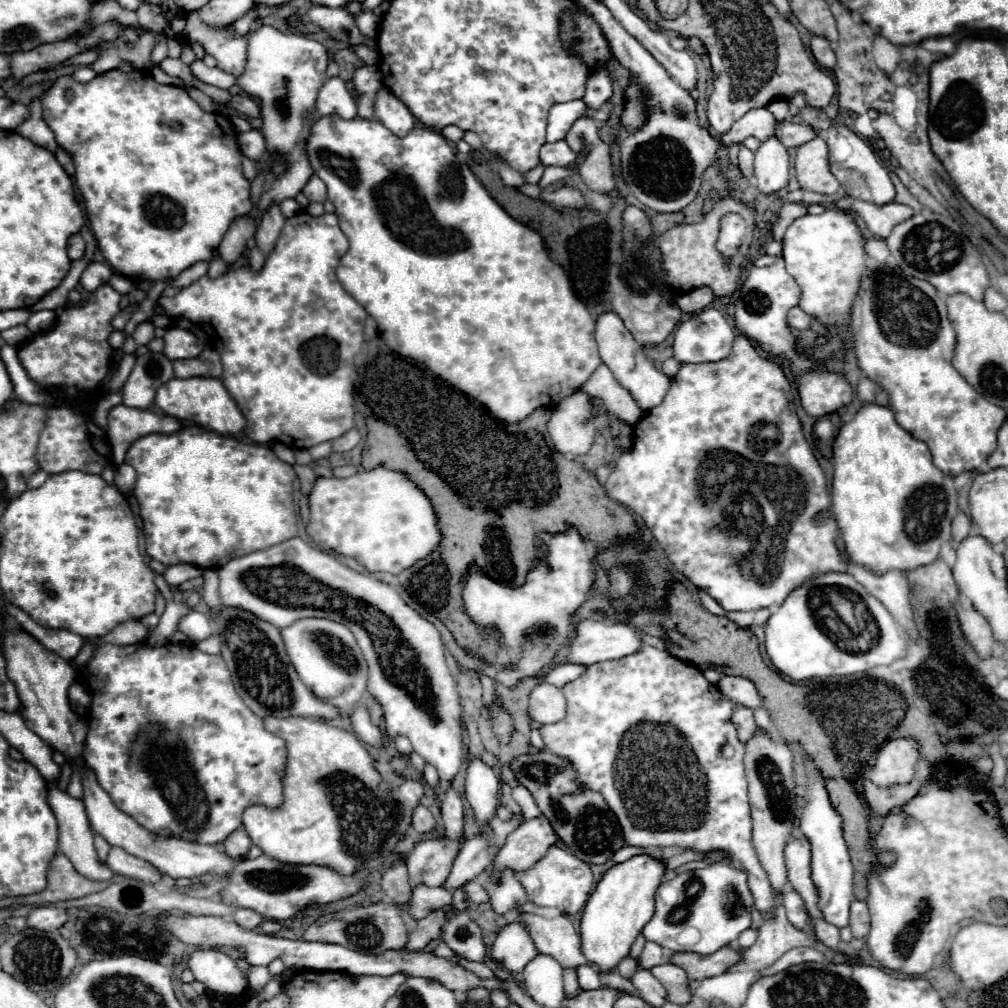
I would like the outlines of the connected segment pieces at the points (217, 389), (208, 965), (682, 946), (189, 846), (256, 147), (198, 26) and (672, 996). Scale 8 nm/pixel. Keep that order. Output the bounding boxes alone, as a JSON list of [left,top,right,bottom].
[[154,376,244,436],[186,950,250,998],[642,858,754,954],[82,766,236,878],[238,130,266,160],[186,10,248,76],[650,964,690,1006]]

